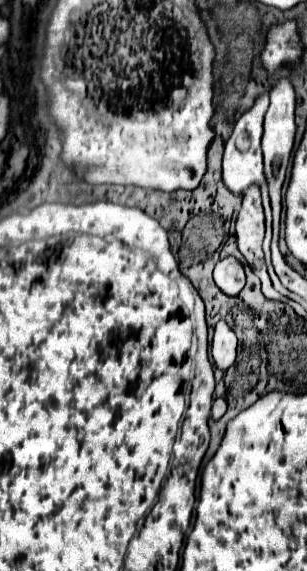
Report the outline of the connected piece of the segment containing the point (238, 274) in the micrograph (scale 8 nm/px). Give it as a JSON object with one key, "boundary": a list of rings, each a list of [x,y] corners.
{"boundary":[[[227,256],[217,262],[215,272],[213,272],[215,284],[227,294],[227,296],[237,296],[243,286],[245,286],[245,266],[239,262],[235,256]]]}

